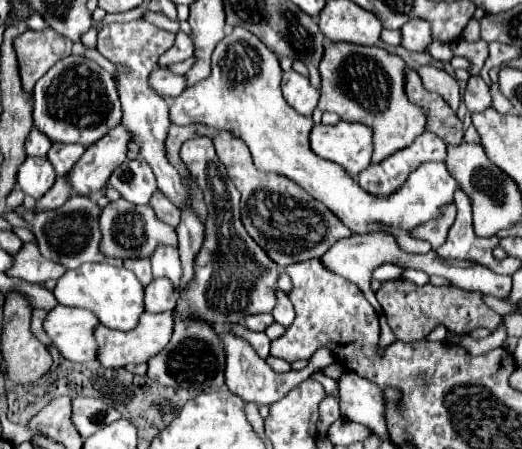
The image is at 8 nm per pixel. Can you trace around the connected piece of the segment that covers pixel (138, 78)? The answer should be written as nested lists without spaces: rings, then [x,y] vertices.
[[[137,19],[131,23],[113,23],[113,25],[103,27],[97,35],[97,51],[101,55],[105,55],[109,61],[113,61],[119,71],[119,87],[117,89],[119,89],[119,99],[121,99],[121,109],[123,109],[121,125],[125,125],[131,139],[139,147],[139,155],[153,169],[159,189],[177,207],[181,207],[183,199],[185,199],[185,189],[181,185],[179,173],[165,157],[165,137],[167,137],[167,129],[171,125],[167,105],[163,105],[163,99],[157,93],[153,93],[147,83],[149,73],[157,65],[159,57],[173,45],[173,41],[175,41],[175,33],[163,31],[143,19]]]

